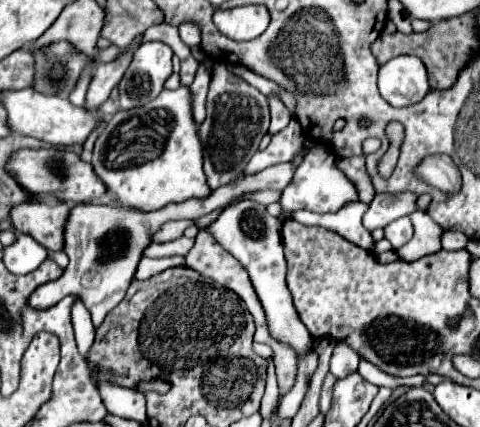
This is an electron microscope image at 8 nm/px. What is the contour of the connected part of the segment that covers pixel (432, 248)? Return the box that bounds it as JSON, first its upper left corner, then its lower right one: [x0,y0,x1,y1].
[397,211,443,261]

